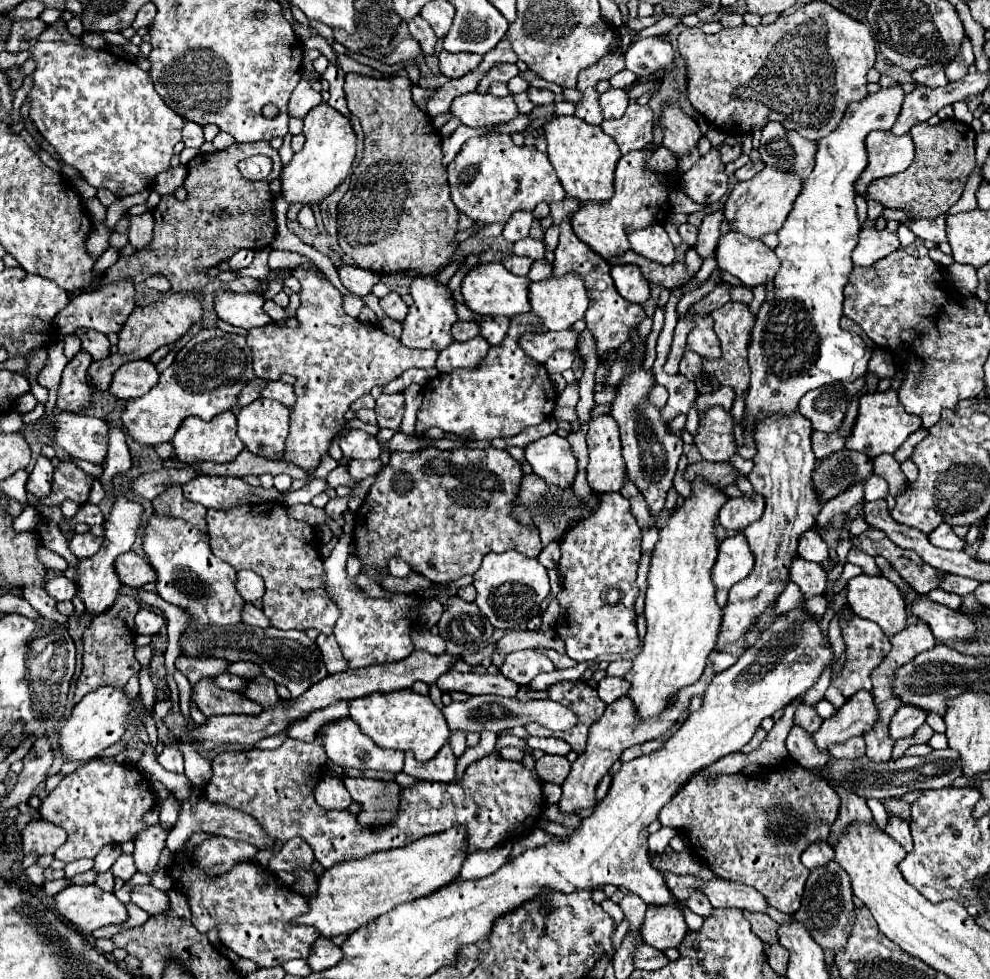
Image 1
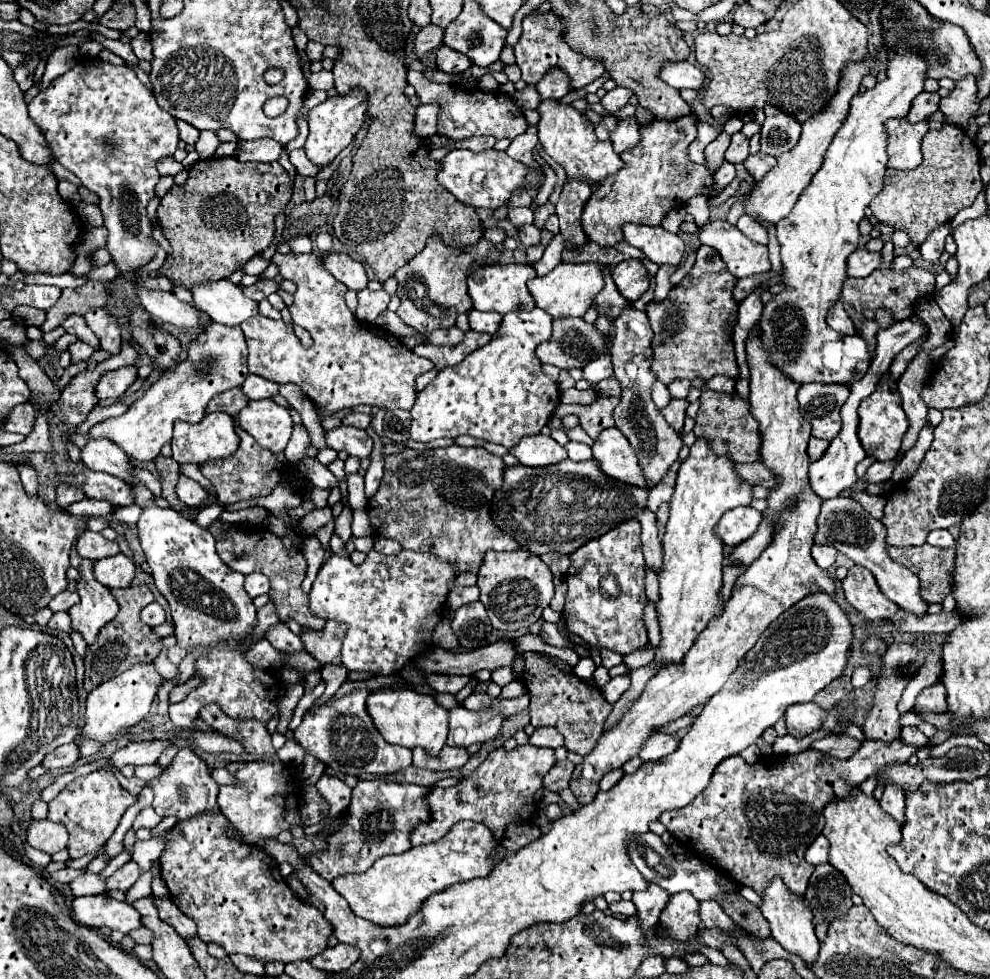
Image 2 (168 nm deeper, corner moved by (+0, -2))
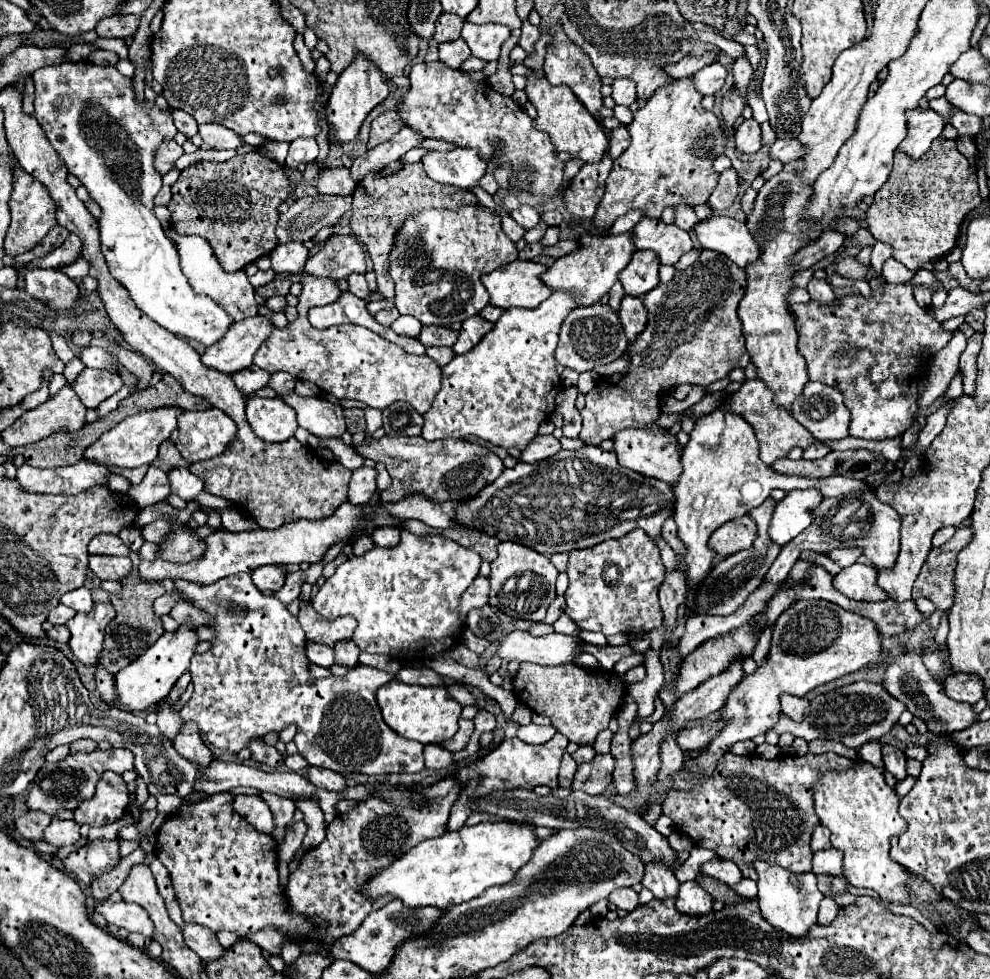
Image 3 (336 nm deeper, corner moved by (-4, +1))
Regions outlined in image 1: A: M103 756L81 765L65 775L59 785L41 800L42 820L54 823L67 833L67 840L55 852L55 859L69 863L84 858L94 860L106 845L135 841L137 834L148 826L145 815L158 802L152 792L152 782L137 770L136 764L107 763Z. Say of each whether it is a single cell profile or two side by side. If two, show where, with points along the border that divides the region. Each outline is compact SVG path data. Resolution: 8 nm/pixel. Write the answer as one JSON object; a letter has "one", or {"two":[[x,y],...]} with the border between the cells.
{"A":"one"}

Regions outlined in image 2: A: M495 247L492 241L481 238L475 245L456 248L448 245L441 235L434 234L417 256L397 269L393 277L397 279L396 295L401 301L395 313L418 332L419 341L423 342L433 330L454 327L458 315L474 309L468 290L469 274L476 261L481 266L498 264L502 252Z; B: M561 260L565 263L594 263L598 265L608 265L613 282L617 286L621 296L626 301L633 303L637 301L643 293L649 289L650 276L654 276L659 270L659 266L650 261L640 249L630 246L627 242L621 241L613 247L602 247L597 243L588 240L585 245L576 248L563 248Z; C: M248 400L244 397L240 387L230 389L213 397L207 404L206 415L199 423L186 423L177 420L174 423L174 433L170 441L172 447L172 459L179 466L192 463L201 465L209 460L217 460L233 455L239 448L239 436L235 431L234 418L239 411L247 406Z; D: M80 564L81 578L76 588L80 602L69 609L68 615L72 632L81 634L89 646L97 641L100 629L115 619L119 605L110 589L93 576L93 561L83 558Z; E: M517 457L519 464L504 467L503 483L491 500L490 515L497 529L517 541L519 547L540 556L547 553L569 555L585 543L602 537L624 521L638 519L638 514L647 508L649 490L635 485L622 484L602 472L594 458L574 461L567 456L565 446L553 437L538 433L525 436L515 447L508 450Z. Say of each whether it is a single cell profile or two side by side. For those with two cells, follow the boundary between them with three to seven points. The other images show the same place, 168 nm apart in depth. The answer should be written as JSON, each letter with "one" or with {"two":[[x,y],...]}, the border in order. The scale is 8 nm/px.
{"A":"one","B":{"two":[[610,268],[621,260],[637,258],[644,265],[649,276]]},"C":{"two":[[206,414],[211,411],[221,411],[234,417]]},"D":"one","E":{"two":[[567,458],[544,466],[519,464]]}}

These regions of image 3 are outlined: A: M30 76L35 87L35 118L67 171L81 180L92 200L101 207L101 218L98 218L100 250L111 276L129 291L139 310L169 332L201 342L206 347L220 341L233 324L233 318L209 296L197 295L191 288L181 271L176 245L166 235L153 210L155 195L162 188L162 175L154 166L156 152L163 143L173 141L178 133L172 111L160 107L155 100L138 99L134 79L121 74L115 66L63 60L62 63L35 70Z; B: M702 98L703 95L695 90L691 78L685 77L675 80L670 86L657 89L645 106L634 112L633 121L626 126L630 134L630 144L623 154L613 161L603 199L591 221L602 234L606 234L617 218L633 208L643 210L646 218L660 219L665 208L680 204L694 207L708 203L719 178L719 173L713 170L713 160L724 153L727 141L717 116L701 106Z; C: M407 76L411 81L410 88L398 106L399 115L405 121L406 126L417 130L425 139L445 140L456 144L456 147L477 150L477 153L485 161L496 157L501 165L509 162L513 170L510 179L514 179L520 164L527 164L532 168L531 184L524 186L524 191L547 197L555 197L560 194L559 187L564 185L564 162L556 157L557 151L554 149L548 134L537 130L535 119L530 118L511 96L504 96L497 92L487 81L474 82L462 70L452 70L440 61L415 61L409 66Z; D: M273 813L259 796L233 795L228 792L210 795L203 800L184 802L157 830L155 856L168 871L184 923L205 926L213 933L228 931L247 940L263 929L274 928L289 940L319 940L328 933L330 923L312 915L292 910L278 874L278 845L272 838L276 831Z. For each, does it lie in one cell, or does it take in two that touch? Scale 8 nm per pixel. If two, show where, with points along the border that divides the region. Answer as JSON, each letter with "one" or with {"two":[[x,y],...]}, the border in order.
{"A":"one","B":"one","C":"one","D":{"two":[[234,796],[229,801],[232,809],[258,832],[271,835]]}}

